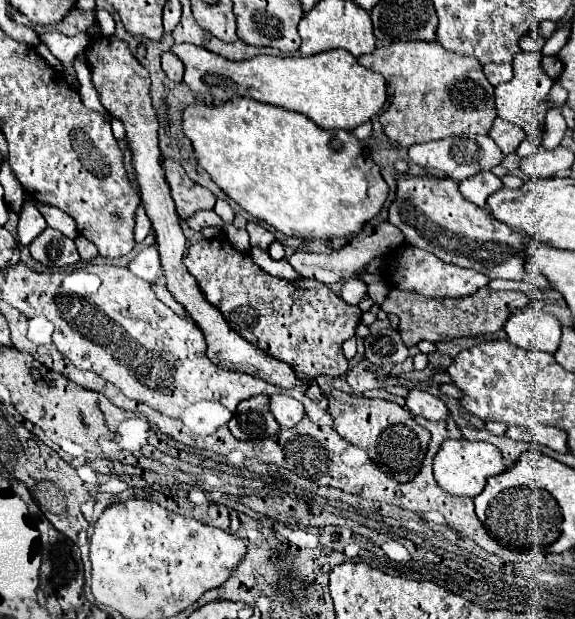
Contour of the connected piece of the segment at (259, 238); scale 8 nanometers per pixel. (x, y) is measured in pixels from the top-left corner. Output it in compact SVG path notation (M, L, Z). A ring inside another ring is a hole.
M247 222L247 232L251 236L251 246L257 246L261 250L267 250L275 242L273 232L269 232L267 228L263 228L257 222Z

